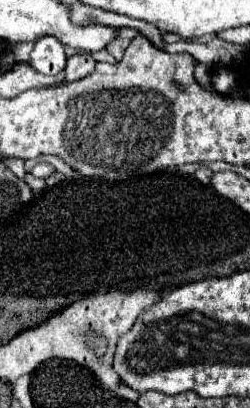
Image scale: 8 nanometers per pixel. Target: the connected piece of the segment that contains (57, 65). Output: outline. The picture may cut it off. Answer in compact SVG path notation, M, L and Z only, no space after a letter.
M46 36L40 42L34 44L34 50L30 52L28 64L38 70L40 74L60 74L66 68L66 56L64 56L64 46L52 38Z

